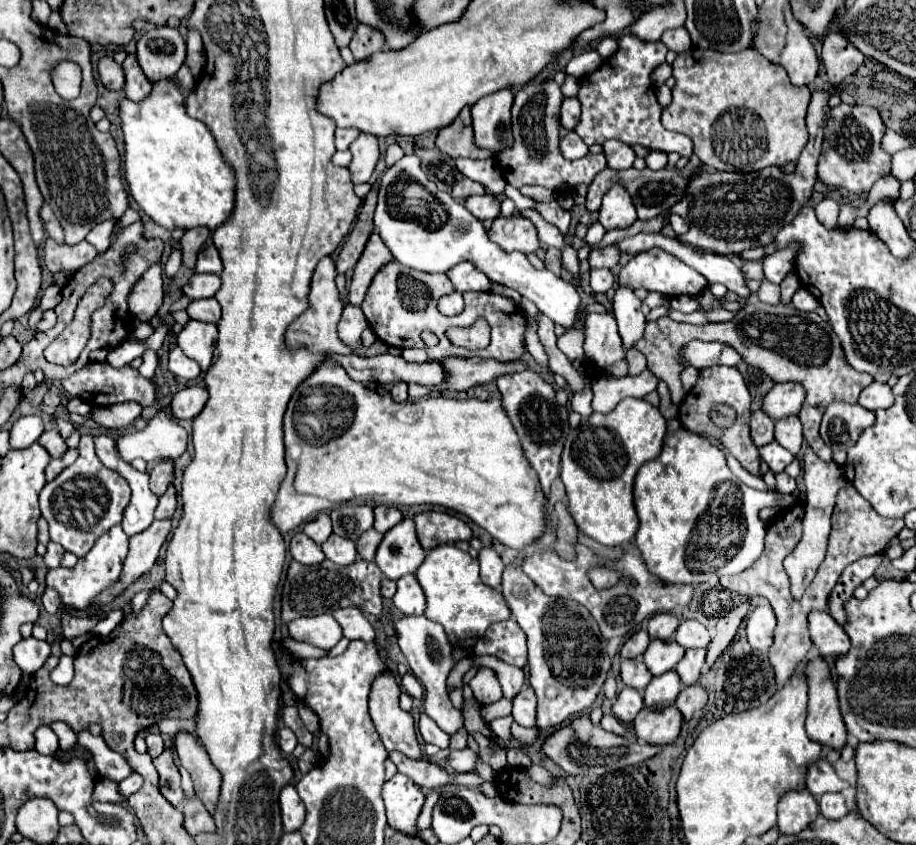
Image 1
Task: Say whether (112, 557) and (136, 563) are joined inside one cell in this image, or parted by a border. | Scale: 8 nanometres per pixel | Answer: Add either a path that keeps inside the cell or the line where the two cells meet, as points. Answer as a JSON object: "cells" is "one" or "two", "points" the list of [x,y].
{"cells":"two","points":[[94,607],[94,602],[100,596],[100,593],[106,589],[111,589],[111,586],[114,586],[120,580],[125,558],[128,558],[129,536]]}

